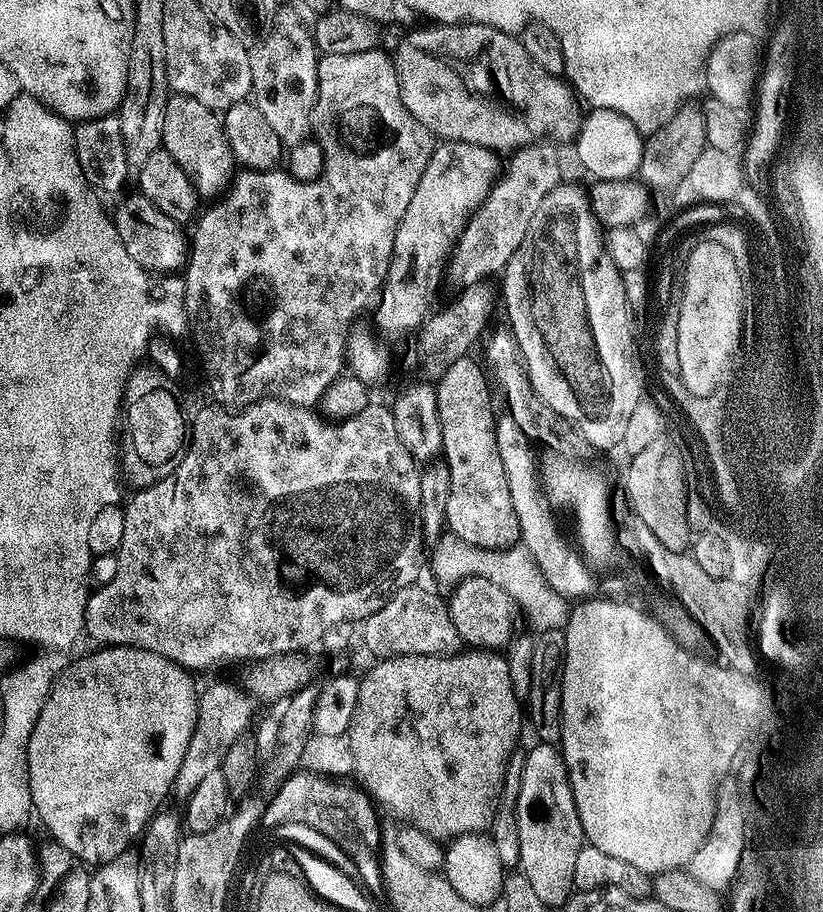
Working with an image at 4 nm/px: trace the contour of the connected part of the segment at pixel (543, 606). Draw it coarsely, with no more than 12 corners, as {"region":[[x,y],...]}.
{"region":[[445,531],[430,548],[438,583],[486,578],[537,633],[568,624],[569,597],[523,546],[505,552]]}

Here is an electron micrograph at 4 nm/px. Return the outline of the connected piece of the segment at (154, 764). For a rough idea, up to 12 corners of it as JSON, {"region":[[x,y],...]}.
{"region":[[104,646],[28,743],[35,815],[85,866],[133,847],[198,718],[189,669]]}

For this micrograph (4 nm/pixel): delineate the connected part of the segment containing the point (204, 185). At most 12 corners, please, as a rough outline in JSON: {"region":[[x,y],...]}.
{"region":[[169,95],[163,151],[197,196],[234,179],[221,117],[189,96]]}

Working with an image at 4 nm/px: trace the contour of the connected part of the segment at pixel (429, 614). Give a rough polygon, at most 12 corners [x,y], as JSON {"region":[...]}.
{"region":[[417,582],[363,620],[376,658],[450,656],[448,600]]}

